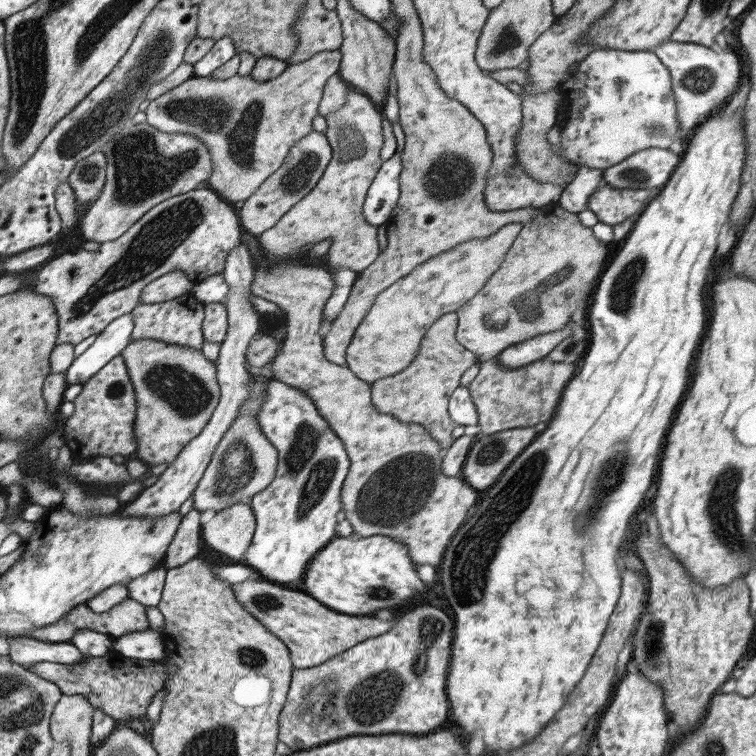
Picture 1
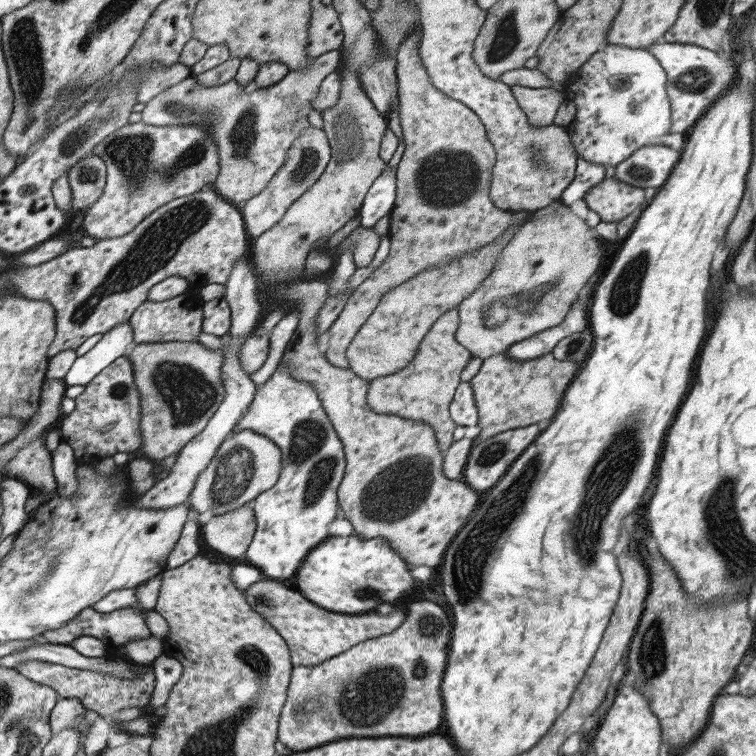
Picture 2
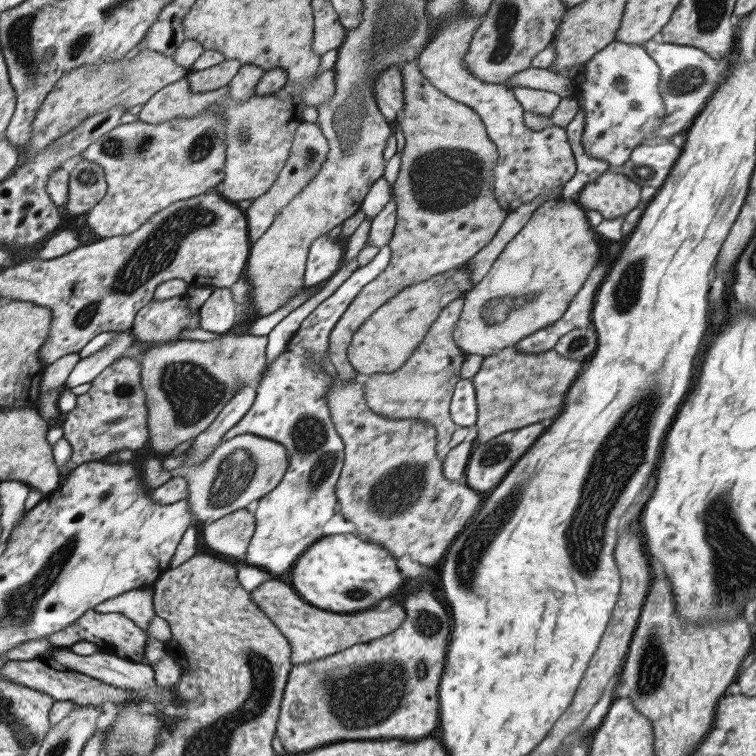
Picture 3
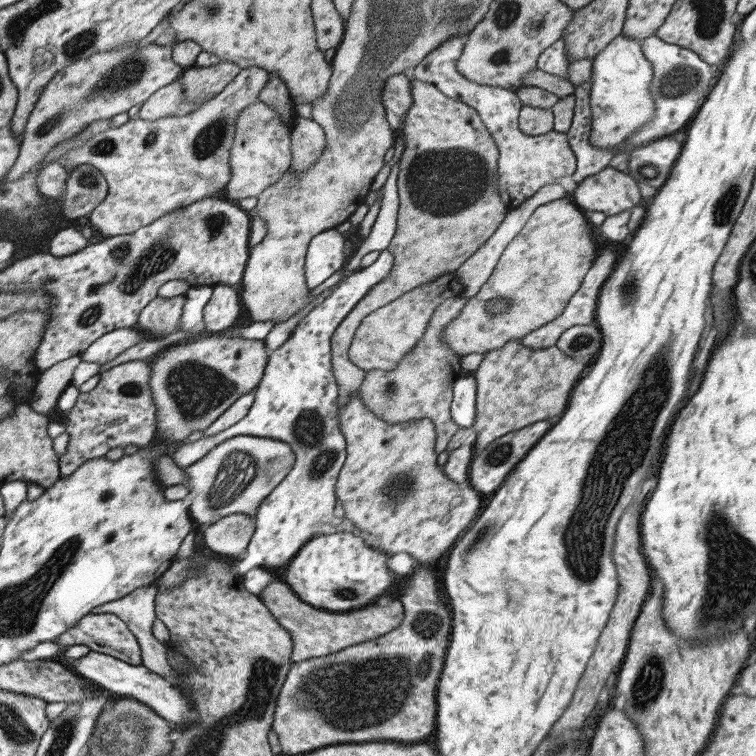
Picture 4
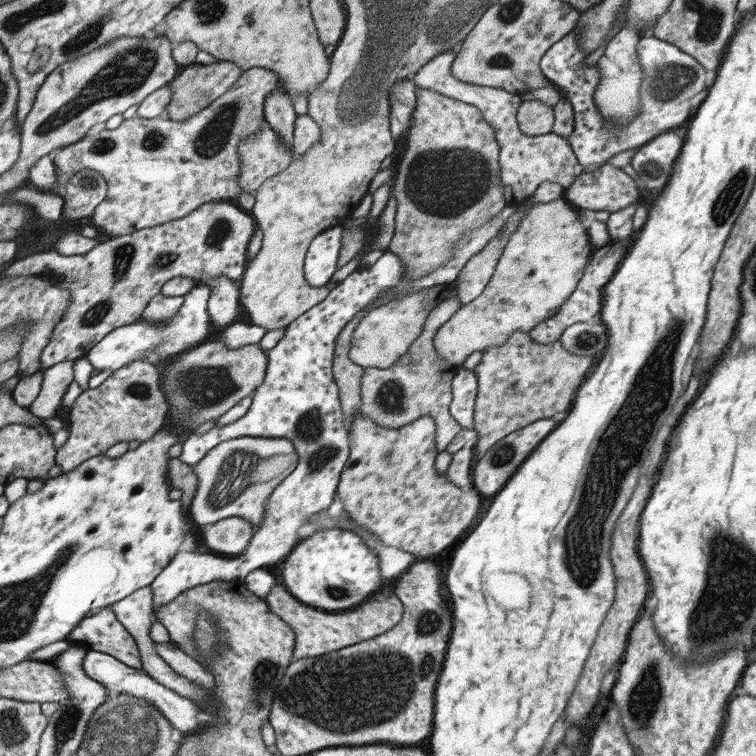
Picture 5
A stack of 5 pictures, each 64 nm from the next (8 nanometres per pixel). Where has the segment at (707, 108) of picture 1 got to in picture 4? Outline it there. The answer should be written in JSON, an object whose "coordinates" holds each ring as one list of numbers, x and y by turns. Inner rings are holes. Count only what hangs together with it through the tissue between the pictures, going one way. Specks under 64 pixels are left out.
{"coordinates":[[657,36,641,40,641,52,651,62,651,68,653,68,651,96,657,104,657,110,655,110,655,116,645,126,641,126,625,144,617,146,617,152,623,146,639,148,643,144,649,144,651,140,675,134,679,128,687,126,687,122,691,122,697,116,699,108,705,104,707,94,713,90,713,86,719,80,719,68,713,68,711,64,701,60,697,52,689,48,681,48,677,44,667,44]]}

